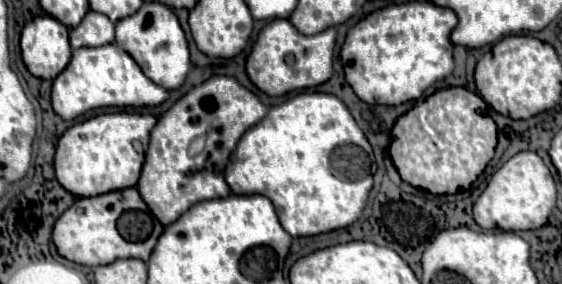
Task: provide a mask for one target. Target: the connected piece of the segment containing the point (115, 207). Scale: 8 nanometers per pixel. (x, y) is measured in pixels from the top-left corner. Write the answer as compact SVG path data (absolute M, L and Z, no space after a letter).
M128 187L128 189L120 189L120 191L110 191L104 195L96 195L96 197L86 197L86 199L76 199L74 205L70 209L66 209L60 219L54 225L54 245L58 249L58 253L74 263L80 265L88 265L88 267L96 267L96 265L108 265L116 259L122 257L136 257L142 261L148 261L152 247L156 245L156 239L162 233L162 225L156 223L154 233L144 241L144 243L128 243L120 237L118 229L116 229L116 221L118 217L128 211L128 209L140 209L140 211L148 211L148 205L144 203L144 199L140 197L136 187Z

